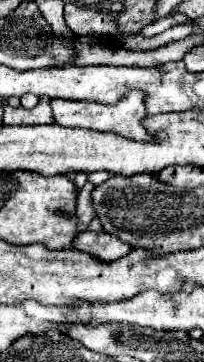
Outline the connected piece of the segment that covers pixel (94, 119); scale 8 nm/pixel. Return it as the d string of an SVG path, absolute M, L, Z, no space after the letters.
M130 90L124 94L118 104L100 104L100 102L72 102L72 100L52 100L52 110L56 124L70 126L70 128L86 128L86 130L98 130L98 132L114 132L120 136L126 136L130 140L142 140L142 142L156 142L156 136L148 134L148 130L142 126L142 120L148 116L144 106L144 92Z

